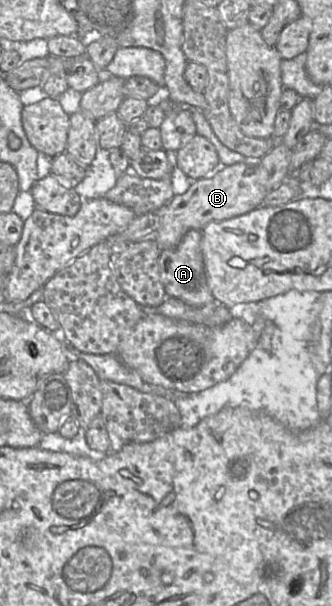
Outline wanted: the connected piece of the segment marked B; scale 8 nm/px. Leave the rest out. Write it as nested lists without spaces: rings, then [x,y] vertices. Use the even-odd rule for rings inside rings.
[[[261,161],[259,165],[248,165],[244,162],[236,163],[234,165],[226,166],[222,171],[214,175],[213,177],[205,177],[201,178],[198,180],[195,180],[194,183],[189,187],[189,189],[182,195],[174,195],[174,197],[163,207],[161,207],[156,213],[159,216],[160,219],[160,226],[155,234],[155,241],[158,244],[158,247],[161,251],[166,250],[166,249],[172,249],[176,247],[180,241],[182,240],[183,236],[191,229],[196,229],[196,230],[202,230],[205,225],[207,225],[210,222],[216,222],[216,221],[223,221],[227,219],[231,219],[240,215],[244,215],[259,206],[262,205],[264,198],[266,195],[269,193],[270,190],[267,189],[266,187],[266,172],[264,169],[261,167]]]

